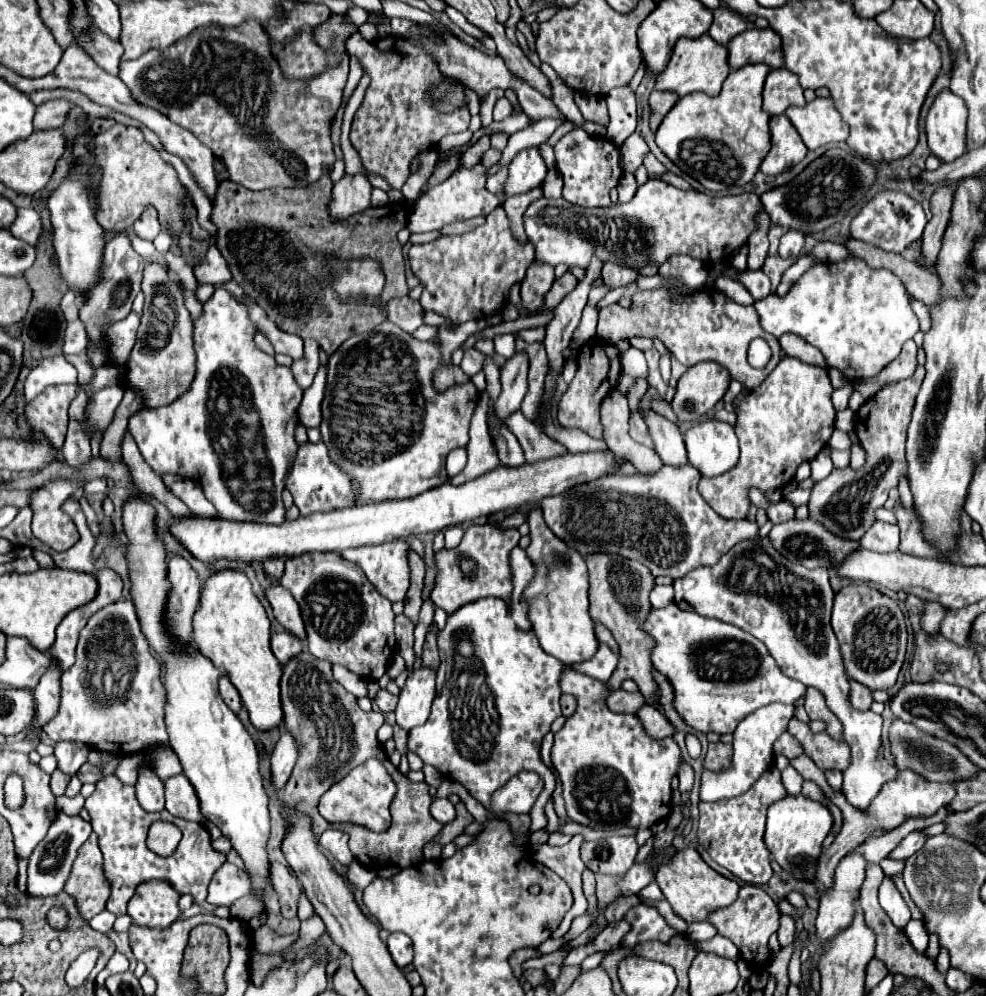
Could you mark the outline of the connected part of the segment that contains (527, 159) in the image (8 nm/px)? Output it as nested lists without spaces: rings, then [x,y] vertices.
[[[537,148],[521,150],[509,164],[509,174],[503,184],[503,200],[537,188],[543,182],[545,172],[547,168]]]

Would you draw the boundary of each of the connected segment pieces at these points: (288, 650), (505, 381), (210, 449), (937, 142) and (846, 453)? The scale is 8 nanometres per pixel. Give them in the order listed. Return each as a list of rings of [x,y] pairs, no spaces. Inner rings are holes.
[[[277,632],[271,636],[271,650],[279,658],[279,662],[285,664],[303,650],[303,642],[291,636],[291,632]]]
[[[515,354],[503,364],[501,394],[493,408],[493,416],[501,424],[505,424],[511,412],[517,412],[521,408],[521,402],[527,394],[527,370],[529,370],[529,360],[525,354]]]
[[[217,288],[203,304],[201,316],[193,320],[197,374],[189,390],[167,406],[147,408],[131,416],[129,432],[133,434],[145,462],[157,474],[175,472],[197,480],[221,518],[281,524],[285,518],[281,492],[297,454],[295,426],[299,422],[297,408],[303,390],[293,380],[291,368],[279,366],[273,356],[255,346],[255,334],[257,326],[249,320],[243,302],[231,296],[225,288]]]
[[[949,90],[935,98],[925,128],[931,152],[943,162],[957,160],[967,152],[967,108]]]
[[[831,450],[831,460],[835,464],[835,468],[847,468],[849,466],[849,456],[851,456],[851,450]]]

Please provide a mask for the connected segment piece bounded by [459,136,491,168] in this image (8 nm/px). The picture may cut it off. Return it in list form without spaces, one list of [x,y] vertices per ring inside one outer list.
[[[483,136],[481,137],[474,145],[469,147],[466,152],[461,156],[459,165],[463,165],[467,168],[470,168],[477,164],[483,154],[491,147],[490,137]]]

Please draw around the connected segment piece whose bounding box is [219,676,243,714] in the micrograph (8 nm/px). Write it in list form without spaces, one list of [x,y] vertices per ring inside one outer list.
[[[221,676],[219,678],[219,694],[223,696],[223,700],[225,700],[225,704],[237,714],[239,710],[241,710],[241,696],[239,696],[239,692],[237,692],[237,688],[231,684],[231,680],[229,680],[229,676]]]

